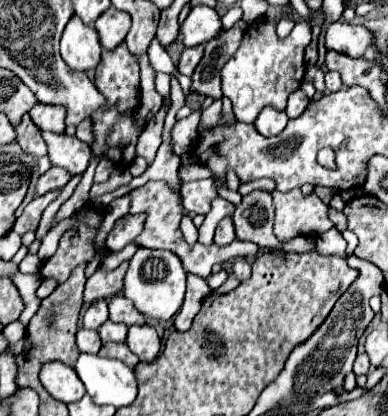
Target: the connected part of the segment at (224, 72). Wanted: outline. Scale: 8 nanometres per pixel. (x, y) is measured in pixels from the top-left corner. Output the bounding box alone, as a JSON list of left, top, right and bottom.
[220,20,312,124]

